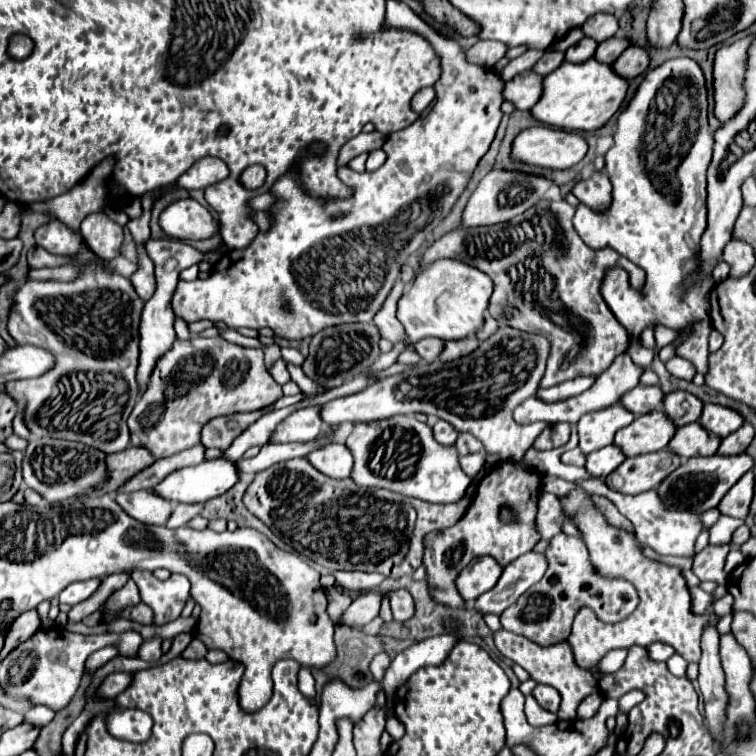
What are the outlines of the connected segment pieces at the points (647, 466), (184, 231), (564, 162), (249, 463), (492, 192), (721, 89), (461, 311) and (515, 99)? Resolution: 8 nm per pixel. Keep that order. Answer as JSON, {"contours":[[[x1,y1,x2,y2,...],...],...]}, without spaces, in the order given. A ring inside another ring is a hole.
{"contours":[[[668,449,656,453,646,453,638,457,626,457,624,463,614,469,604,481,610,489,622,491,626,495,638,495,648,489,656,489,670,471,680,465,680,457]],[[178,199,160,215,160,227,176,239,208,239,218,233,218,223,196,199]],[[552,127,524,129,512,143,510,157,514,161,542,169,570,169,586,155,586,141,578,133]],[[318,437,310,443,290,443,290,445,280,445,280,443,268,443,260,449,260,453,252,459,238,459,236,467,238,467,238,475,242,473,256,473,256,471,264,471,268,467,272,467,274,463,286,461,286,459,294,459,294,457,306,457,310,451,314,451,316,447,328,443,330,437]],[[490,171,476,187,472,197,468,199,468,205,462,215,462,227,484,227,484,225,496,225,506,223,514,219,516,215,530,209,534,203,538,203,544,193,550,189,550,181,544,177,530,177,524,173,508,173,508,171]],[[752,37,738,39,736,43,728,47,720,47,714,59,714,99,716,107,714,113,720,123,728,121,736,109,740,109,744,91,744,61,746,61,746,49,750,45]],[[438,259,424,267,410,291,402,295,398,301,398,321,404,325,406,331,406,343,396,343,392,351,388,351,384,357,374,363,372,369,382,369,382,365,392,365,396,363,398,355,414,345,416,341,424,337,438,337,442,341,450,339,464,339,474,335,482,323,484,323,484,311,488,307,488,299,492,295,492,281,488,275,482,271,470,267,468,263,462,261,452,261,452,259]],[[524,71,516,75,514,79,504,83,502,97,504,101,510,101,516,109,530,109,542,93,542,77,534,71]]]}

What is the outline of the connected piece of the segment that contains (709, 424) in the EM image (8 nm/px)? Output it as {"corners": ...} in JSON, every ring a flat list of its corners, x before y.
{"corners":[[706,403,704,405,704,411,698,419,698,423,710,431,712,435,716,437,726,437,730,433,734,433,742,423,744,419,732,411,732,409,726,409,726,407,720,407,720,405,712,405,712,403]]}

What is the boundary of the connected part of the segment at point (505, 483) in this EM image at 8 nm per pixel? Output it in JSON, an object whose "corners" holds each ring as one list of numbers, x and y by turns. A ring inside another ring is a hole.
{"corners":[[498,463,480,483,478,483,478,491,476,497,472,501,472,505,468,507,468,511,464,513,464,517,448,529,442,531,434,531,430,535,426,535,424,539,424,547,426,547,426,575,428,575,428,583,430,587,438,587,438,593,458,593,458,589,454,587,454,579,460,575,460,571,476,557,484,557,490,555,494,557,498,563,510,563,514,559,518,559,522,553,530,551,536,543,538,543,538,533,534,531,534,517,538,511,538,495,540,495,540,473,530,469,526,471,524,467,518,467,516,463],[502,507,510,507,516,513,514,521,502,521,500,519,500,511]]}

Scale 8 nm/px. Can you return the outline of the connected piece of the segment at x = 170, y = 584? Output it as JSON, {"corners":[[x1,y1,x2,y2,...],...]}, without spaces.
{"corners":[[134,571,132,579,140,589,142,601,154,611,154,625,166,625,180,617,186,597,190,595,186,575,174,573,166,581,160,581,152,571]]}

